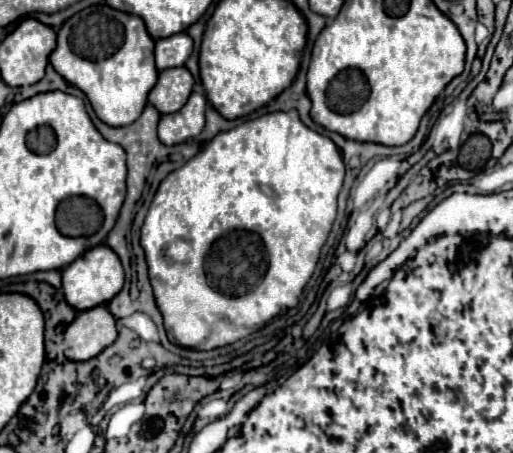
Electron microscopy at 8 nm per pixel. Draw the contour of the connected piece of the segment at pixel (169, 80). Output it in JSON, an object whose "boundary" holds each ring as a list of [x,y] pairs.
{"boundary":[[[185,66],[163,70],[159,72],[159,82],[155,84],[155,90],[151,90],[149,94],[149,104],[153,104],[161,114],[171,114],[179,110],[183,102],[187,102],[191,90],[193,76]]]}

